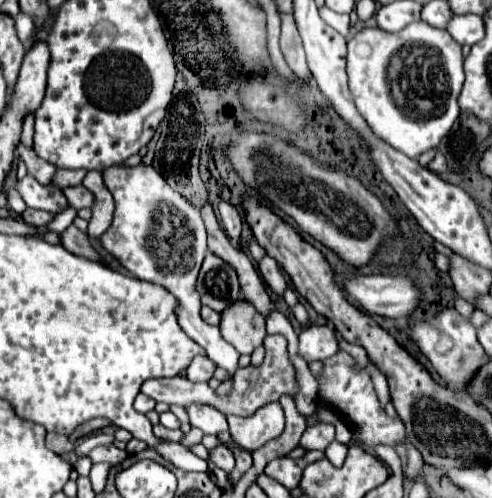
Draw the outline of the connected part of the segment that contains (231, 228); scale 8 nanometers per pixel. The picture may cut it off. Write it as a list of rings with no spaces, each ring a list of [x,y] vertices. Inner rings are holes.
[[[220,202],[218,204],[218,214],[220,214],[220,224],[222,224],[224,232],[228,234],[228,238],[238,240],[240,232],[242,232],[242,218],[240,218],[238,210],[228,202]]]

